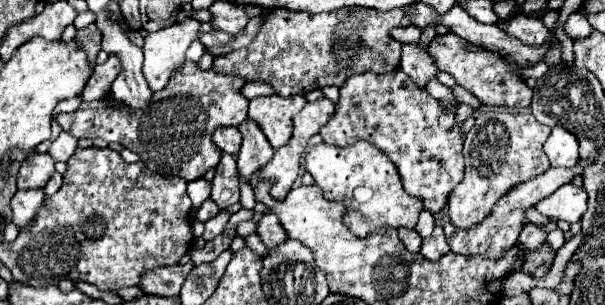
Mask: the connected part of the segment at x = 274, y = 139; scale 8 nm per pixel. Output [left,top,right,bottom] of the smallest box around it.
[249,94,304,148]

